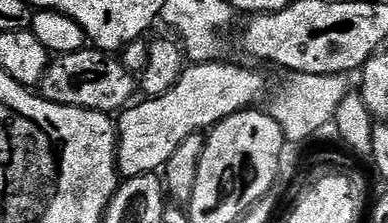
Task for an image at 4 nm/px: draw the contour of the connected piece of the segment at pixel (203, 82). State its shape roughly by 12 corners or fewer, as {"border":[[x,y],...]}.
{"border":[[188,65],[118,115],[124,179],[162,171],[186,138],[258,103],[266,80]]}

